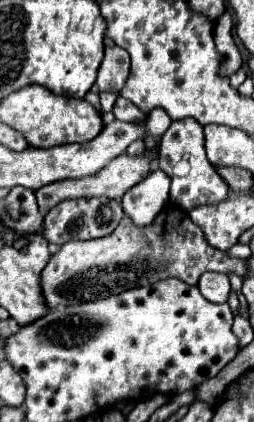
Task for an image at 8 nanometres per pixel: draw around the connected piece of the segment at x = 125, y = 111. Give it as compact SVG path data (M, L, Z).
M118 96L116 100L116 106L114 106L114 116L122 122L144 122L146 114L140 112L140 108L136 108L130 100Z

